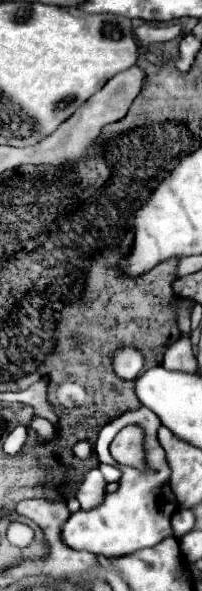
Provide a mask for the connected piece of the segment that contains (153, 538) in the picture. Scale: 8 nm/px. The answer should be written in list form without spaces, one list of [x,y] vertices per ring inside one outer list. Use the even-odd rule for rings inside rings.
[[[143,406],[139,410],[121,414],[119,418],[103,426],[95,444],[95,452],[99,456],[99,462],[117,466],[117,460],[109,454],[109,442],[115,438],[115,434],[121,428],[131,426],[131,424],[143,428],[143,434],[145,434],[143,450],[145,450],[147,470],[139,472],[131,466],[123,466],[121,468],[123,476],[119,480],[117,492],[107,494],[105,502],[95,510],[71,514],[71,518],[65,522],[65,528],[63,528],[63,540],[71,548],[79,548],[79,550],[113,558],[113,556],[131,554],[141,548],[151,548],[171,534],[171,514],[177,508],[177,498],[169,485],[169,468],[165,464],[165,454],[161,448],[157,448],[157,428],[161,424],[159,418],[149,408],[143,408]]]

